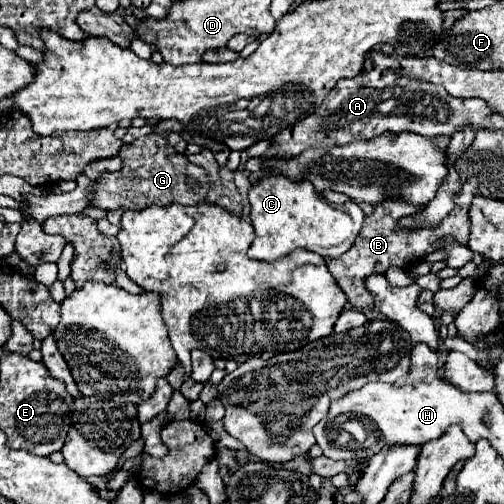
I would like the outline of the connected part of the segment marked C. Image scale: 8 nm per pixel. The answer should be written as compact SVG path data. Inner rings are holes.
M281 175L259 179L249 189L249 203L255 241L247 255L261 261L277 261L295 249L309 249L323 257L339 257L355 243L363 225L363 211L359 205L353 203L353 215L349 215L347 209L341 211L325 197L317 195L311 183L289 183L289 179Z

